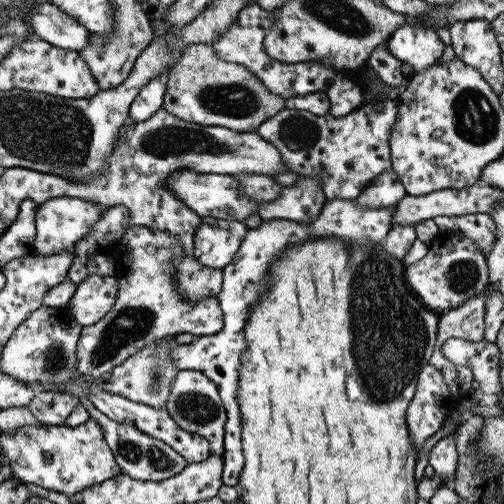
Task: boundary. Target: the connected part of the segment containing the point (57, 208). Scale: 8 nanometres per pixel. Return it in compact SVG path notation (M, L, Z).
M70 196L51 198L43 202L39 205L35 216L35 253L48 256L71 250L77 242L87 236L107 209L106 205L100 204L99 209L97 209L90 202Z

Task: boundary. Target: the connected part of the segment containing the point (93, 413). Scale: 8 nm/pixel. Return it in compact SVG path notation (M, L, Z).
M84 394L78 396L78 399L80 404L87 408L92 420L98 421L116 464L119 464L121 472L126 476L134 480L160 482L176 476L187 465L186 459L162 440L150 437L132 425L120 424L108 419L108 416L102 414Z

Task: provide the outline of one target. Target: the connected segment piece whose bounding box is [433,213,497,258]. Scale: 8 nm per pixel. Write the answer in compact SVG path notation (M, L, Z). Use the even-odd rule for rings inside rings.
M465 214L462 216L436 216L433 218L440 231L459 233L471 238L477 247L489 257L496 242L496 223L489 214Z

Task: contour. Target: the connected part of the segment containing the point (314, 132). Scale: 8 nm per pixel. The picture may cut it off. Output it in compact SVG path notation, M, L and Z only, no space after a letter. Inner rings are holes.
M393 99L374 103L371 114L356 108L343 117L329 112L318 116L307 110L284 108L265 120L256 132L280 151L291 172L304 178L319 176L325 202L350 200L364 191L373 178L390 170L389 140L400 111L398 102Z

